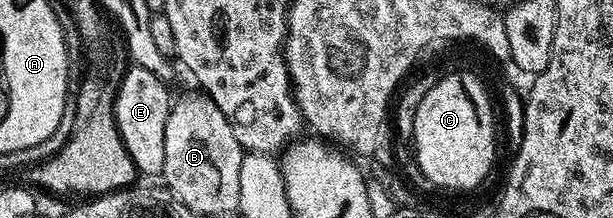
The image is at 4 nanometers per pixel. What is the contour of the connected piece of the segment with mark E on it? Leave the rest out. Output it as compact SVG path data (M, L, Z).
M132 64L127 73L123 76L123 81L119 85L119 94L115 96L115 122L119 128L121 139L133 159L136 170L140 174L155 173L162 174L165 163L165 123L169 119L169 111L173 104L173 96L169 90L168 82L162 81L153 72L147 71L144 67Z

